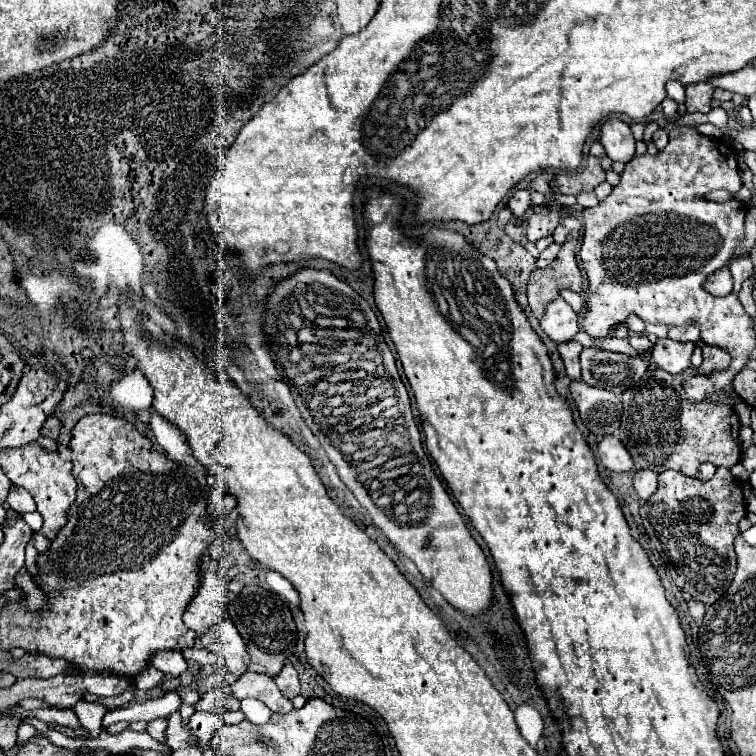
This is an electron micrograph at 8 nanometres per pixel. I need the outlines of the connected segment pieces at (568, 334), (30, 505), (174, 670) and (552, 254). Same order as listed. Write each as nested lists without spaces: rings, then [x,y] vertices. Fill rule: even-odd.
[[[558,297],[546,307],[540,327],[554,343],[568,343],[578,333],[578,315],[562,297]]]
[[[12,485],[10,487],[6,503],[14,511],[18,511],[18,513],[28,513],[28,511],[34,511],[36,509],[36,503],[34,503],[32,495],[28,495],[28,491],[24,487],[18,487],[18,485]]]
[[[160,651],[150,659],[150,665],[154,665],[164,675],[172,675],[172,677],[182,675],[188,667],[182,651]]]
[[[552,243],[552,245],[548,245],[540,255],[538,255],[538,267],[540,269],[544,269],[544,267],[548,267],[554,259],[556,259],[556,255],[558,255],[558,251],[560,251],[560,245],[558,243]]]

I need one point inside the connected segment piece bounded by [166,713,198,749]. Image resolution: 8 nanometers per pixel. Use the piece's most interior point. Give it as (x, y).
(177, 737)

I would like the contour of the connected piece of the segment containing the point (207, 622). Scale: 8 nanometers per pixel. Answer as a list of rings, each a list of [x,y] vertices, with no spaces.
[[[212,555],[200,557],[198,573],[200,587],[184,611],[184,623],[188,629],[202,635],[224,615],[228,605],[228,589],[220,577],[220,563]]]

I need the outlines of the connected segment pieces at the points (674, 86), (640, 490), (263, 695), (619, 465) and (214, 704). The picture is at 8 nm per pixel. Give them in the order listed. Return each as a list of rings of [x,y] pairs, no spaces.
[[[668,81],[666,83],[666,93],[670,99],[674,99],[676,103],[684,101],[684,85],[680,81]]]
[[[636,471],[634,473],[634,489],[642,501],[646,501],[656,491],[656,473],[652,471]]]
[[[252,671],[242,673],[230,685],[230,691],[232,691],[232,695],[238,701],[242,701],[246,697],[260,699],[274,713],[288,713],[292,709],[290,699],[286,699],[284,695],[280,695],[274,679],[268,677],[268,675],[264,675],[264,673],[252,673]]]
[[[608,435],[598,443],[598,457],[610,471],[630,471],[634,467],[630,453],[614,435]]]
[[[210,689],[200,695],[200,701],[194,705],[196,711],[212,711],[224,715],[228,709],[238,709],[240,703],[232,699],[232,695],[224,689]]]

